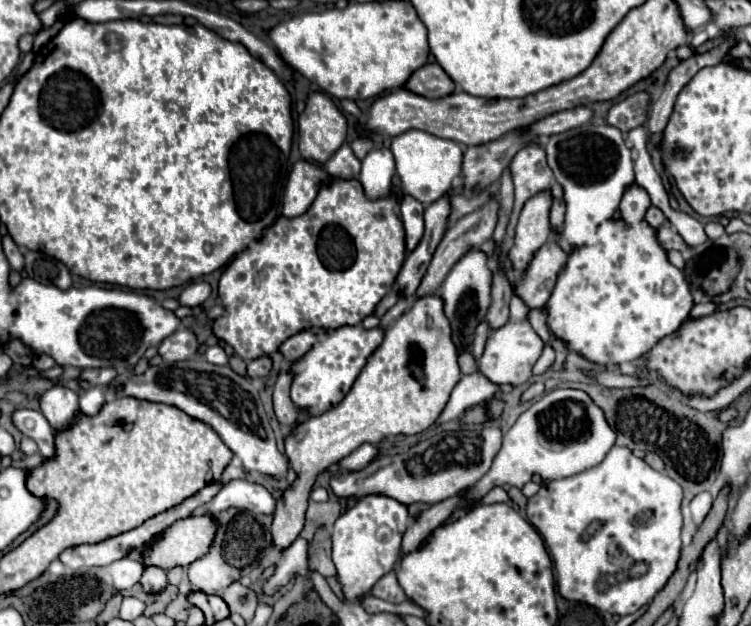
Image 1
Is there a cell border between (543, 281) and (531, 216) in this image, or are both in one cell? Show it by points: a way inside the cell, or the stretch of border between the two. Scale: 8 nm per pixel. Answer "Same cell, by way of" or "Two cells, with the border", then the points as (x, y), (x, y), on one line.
Two cells, with the border (522, 273), (531, 266), (536, 251), (539, 251), (540, 247), (544, 246), (544, 243), (552, 239)

